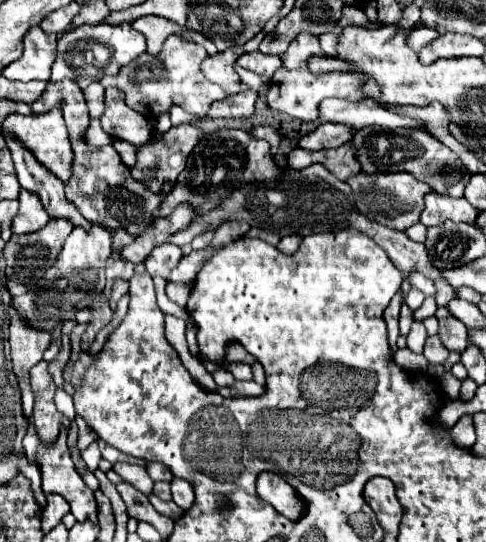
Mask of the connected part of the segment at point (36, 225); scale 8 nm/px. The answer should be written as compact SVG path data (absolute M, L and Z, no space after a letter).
M21 189L19 193L19 213L13 219L11 231L15 235L25 235L41 229L45 223L49 223L49 215L45 213L39 197L35 193L29 193Z

